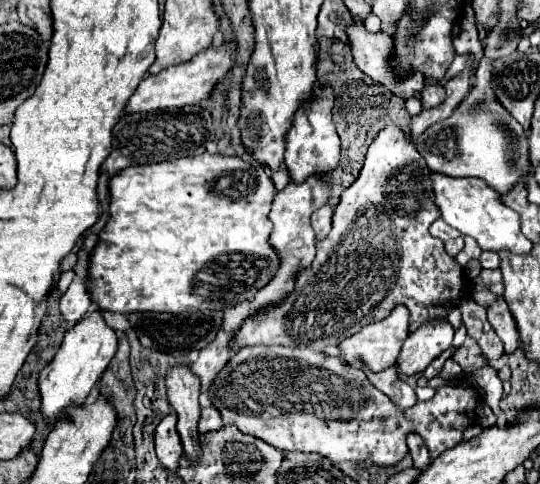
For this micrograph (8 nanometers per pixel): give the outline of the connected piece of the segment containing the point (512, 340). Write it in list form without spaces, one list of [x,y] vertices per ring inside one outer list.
[[[502,298],[498,300],[498,304],[488,306],[488,320],[496,330],[496,334],[500,336],[500,340],[504,342],[504,352],[512,354],[518,348],[518,332],[516,332],[514,318]]]

